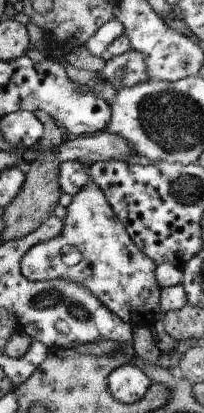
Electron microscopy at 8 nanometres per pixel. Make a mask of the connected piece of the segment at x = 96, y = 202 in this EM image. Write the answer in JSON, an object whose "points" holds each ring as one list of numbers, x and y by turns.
{"points":[[90,180,85,188,78,195,73,196,72,203,67,208,67,216,64,218,64,230,56,238,45,243,38,243,32,250,30,250,24,256,24,260,21,263,21,272,28,278,30,281,51,281,52,279,64,279,73,283,78,283,84,288,89,289,91,293,94,293,94,296,98,297,98,300,101,300,102,304,105,304,106,308,109,308,113,313,117,313,123,321,130,323,134,327,148,327,149,329,154,327,159,321,162,322,164,318,164,312,162,310,161,304,161,295,162,287,158,284,158,281,155,277,155,270,157,269,158,264,153,261,149,256,146,256,146,253,143,253,134,242,132,238,127,233,125,229,125,224,122,224,122,221,114,214,114,211,111,209,111,206,108,204,108,200,104,196,102,189,93,183,93,180]]}

